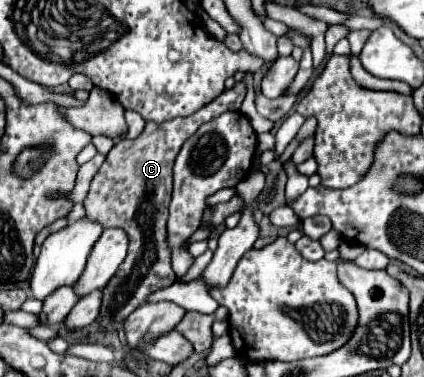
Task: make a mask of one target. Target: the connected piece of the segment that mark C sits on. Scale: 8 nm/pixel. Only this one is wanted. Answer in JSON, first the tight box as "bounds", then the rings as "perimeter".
{"bounds":[85,80,247,330],"perimeter":[[[245,80],[235,82],[233,88],[225,90],[219,98],[197,110],[187,118],[175,118],[163,124],[147,122],[143,134],[135,140],[119,140],[105,162],[97,170],[91,190],[85,198],[87,216],[93,222],[99,222],[103,228],[121,228],[129,238],[127,258],[103,288],[103,306],[99,310],[101,330],[111,330],[115,324],[125,320],[137,306],[145,304],[149,294],[167,288],[175,282],[175,272],[171,268],[171,252],[167,248],[167,206],[171,200],[173,186],[173,162],[183,146],[183,142],[195,134],[195,130],[217,118],[219,114],[241,108],[241,102],[247,94]]]}

